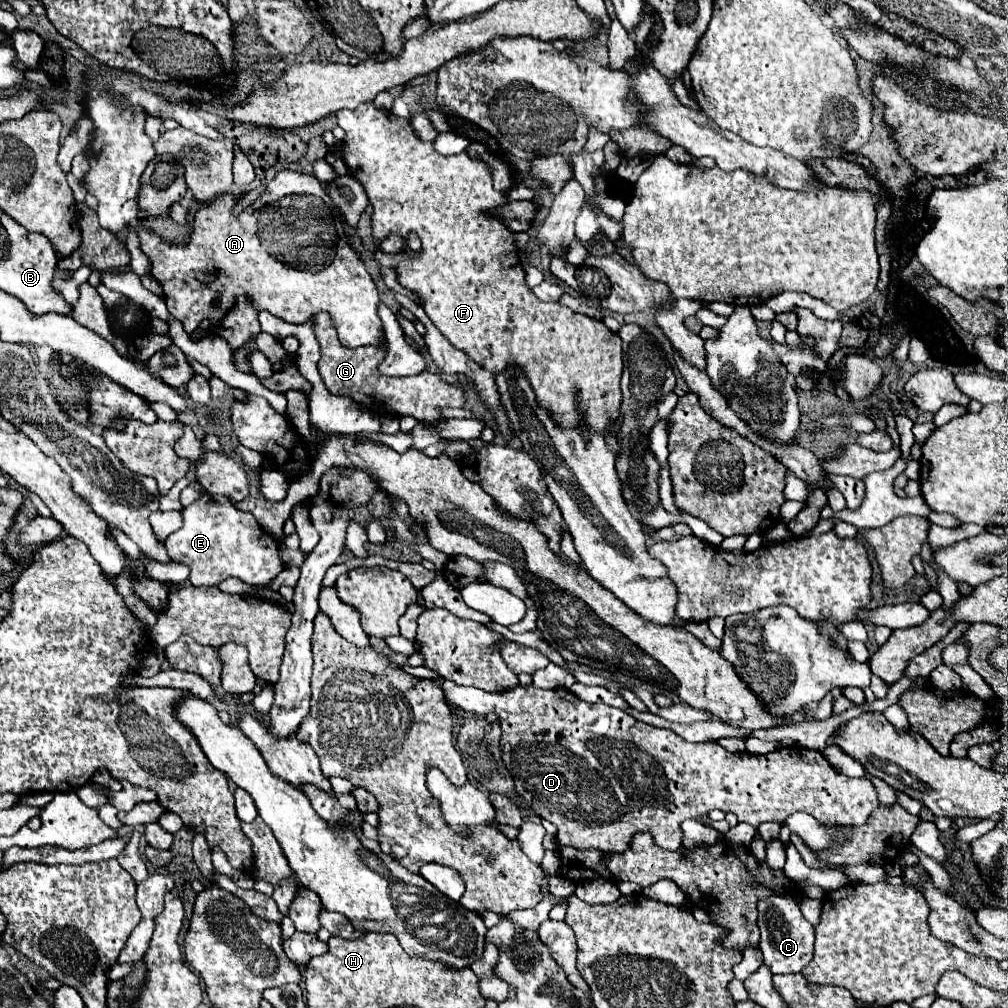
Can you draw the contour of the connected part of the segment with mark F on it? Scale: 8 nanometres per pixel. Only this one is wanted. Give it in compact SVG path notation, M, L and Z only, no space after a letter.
M372 101L368 103L362 103L358 109L344 109L340 113L336 113L338 117L338 125L346 131L346 137L342 141L342 159L344 163L348 165L350 169L350 175L354 175L366 189L368 197L370 197L370 203L374 207L374 215L372 215L372 227L374 227L374 243L378 245L388 233L396 233L400 237L406 239L408 231L414 231L420 239L422 239L422 251L420 251L420 259L418 261L412 261L412 263L400 263L398 265L398 281L416 291L420 295L420 299L424 301L424 311L428 313L428 317L434 321L434 325L442 331L442 335L460 351L464 351L468 355L470 361L478 363L480 367L484 367L486 371L500 375L504 371L508 371L510 367L518 369L532 385L532 391L536 393L536 401L540 401L540 405L544 405L544 409L550 409L548 415L550 417L556 417L556 425L560 425L560 429L572 429L572 425L576 425L576 407L574 407L574 395L580 393L580 409L584 409L584 417L588 417L588 425L592 425L592 429L596 429L596 433L604 433L604 437L610 437L610 427L612 427L612 421L616 421L616 415L618 415L618 407L620 407L620 375L622 375L622 341L616 333L612 333L602 321L598 319L592 319L588 315L582 315L582 313L574 313L572 309L568 307L562 307L560 303L544 303L540 301L538 297L534 297L532 289L526 285L524 281L524 269L520 265L520 257L518 257L518 249L514 245L514 233L508 231L500 219L496 217L490 217L486 215L490 209L496 209L500 205L504 205L504 199L506 199L506 193L502 191L494 191L492 187L492 177L490 177L490 171L488 171L488 165L484 161L478 161L474 157L468 157L466 151L462 151L460 155L452 155L452 157L442 157L434 151L432 143L422 143L416 133L412 131L410 127L410 121L408 119L400 119L396 117L392 111L386 111L386 109L378 109L372 105Z

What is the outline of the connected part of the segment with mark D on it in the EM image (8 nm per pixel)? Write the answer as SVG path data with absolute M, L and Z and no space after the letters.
M436 677L432 679L434 685L440 685L440 689L444 691L444 699L446 701L452 701L452 705L458 705L462 707L464 711L470 711L478 717L484 717L486 713L496 713L498 715L498 723L502 727L502 741L500 741L500 749L502 749L502 761L504 765L508 767L508 771L512 773L512 779L514 779L514 785L516 785L516 793L520 797L524 797L524 801L530 803L530 809L554 823L558 827L558 843L560 845L570 845L574 849L600 849L600 851L606 851L606 853L624 853L628 849L628 845L632 843L632 837L640 831L648 831L656 845L660 845L662 849L668 849L668 851L676 851L680 849L682 845L682 823L686 819L692 819L692 821L700 821L704 815L708 815L712 809L720 809L724 813L734 813L738 817L738 823L748 823L752 825L754 829L758 829L760 823L766 823L766 821L776 821L776 823L784 823L786 817L790 817L792 813L796 811L804 811L808 815L812 815L816 821L820 823L826 823L826 825L864 825L868 821L868 817L872 815L872 811L876 807L880 807L880 801L878 801L878 793L874 789L874 785L868 781L868 779L852 779L852 777L846 777L842 773L838 773L826 759L820 751L812 751L812 749L804 749L800 745L794 745L794 747L778 747L776 751L772 753L766 753L766 755L750 755L750 753L728 753L726 749L722 749L718 743L714 741L706 741L706 743L688 743L684 741L680 735L676 735L672 729L660 729L660 727L654 727L654 725L648 725L648 723L642 723L638 719L634 719L632 715L628 715L626 711L620 711L620 709L614 709L614 707L608 707L604 703L598 703L598 705L592 705L592 703L586 703L582 699L578 699L572 691L568 689L538 689L538 687L516 687L512 691L504 691L504 693L486 693L478 687L462 687L462 685L456 685L452 681L446 681L442 677Z

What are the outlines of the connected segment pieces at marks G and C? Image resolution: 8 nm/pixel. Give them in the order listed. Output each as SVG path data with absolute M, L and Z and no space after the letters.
M318 313L314 317L314 335L316 335L316 339L320 343L320 351L322 351L322 357L318 361L318 371L328 387L328 391L334 395L346 395L376 413L396 415L396 417L410 415L410 417L414 417L422 423L430 423L430 425L436 425L438 421L442 421L438 407L462 407L464 405L462 391L458 387L442 381L442 377L436 373L426 371L416 377L388 377L388 375L378 373L376 367L386 357L386 351L380 347L348 349L348 347L338 345L336 329L334 329L328 313Z
M772 895L758 901L758 929L762 935L760 949L764 953L764 963L772 973L800 973L812 959L814 927L804 919L800 903L802 895Z

